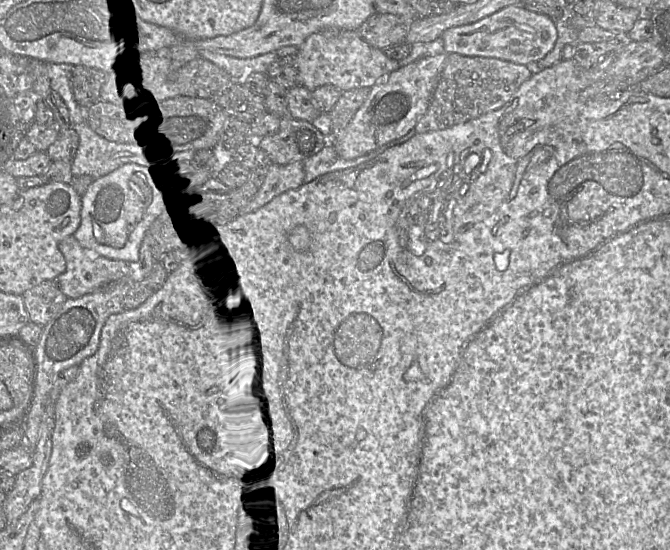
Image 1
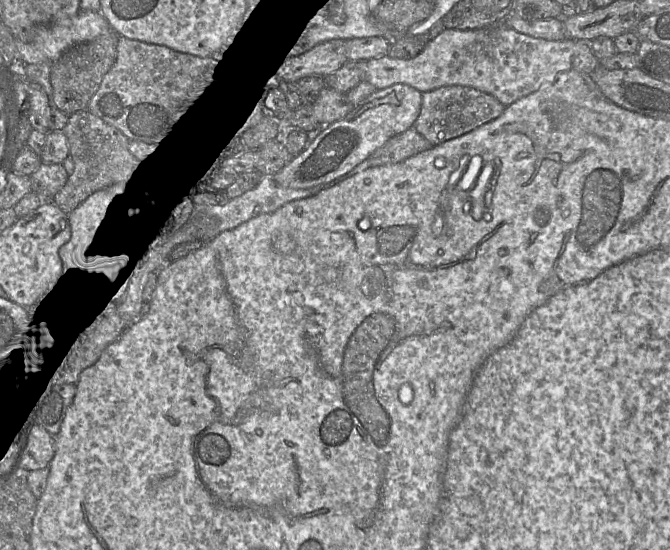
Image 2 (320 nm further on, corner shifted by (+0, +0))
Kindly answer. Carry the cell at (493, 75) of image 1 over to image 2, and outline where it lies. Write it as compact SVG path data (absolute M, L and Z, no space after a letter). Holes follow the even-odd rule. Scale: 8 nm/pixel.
M444 86L422 93L420 113L414 129L432 145L469 133L481 125L499 117L505 109L492 95L465 86Z

